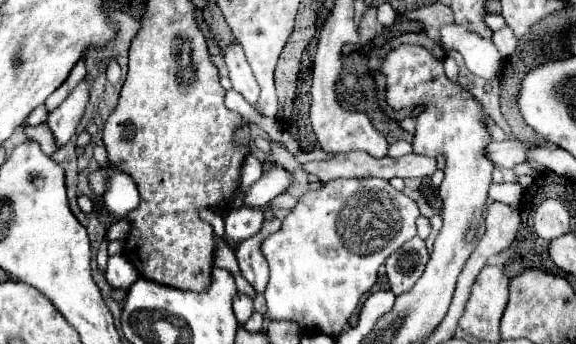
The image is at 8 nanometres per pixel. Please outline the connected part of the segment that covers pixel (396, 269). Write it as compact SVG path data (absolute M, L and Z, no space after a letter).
M419 236L405 242L397 252L393 252L385 262L387 278L393 294L399 296L411 290L413 284L421 278L427 260L429 260L429 252Z

